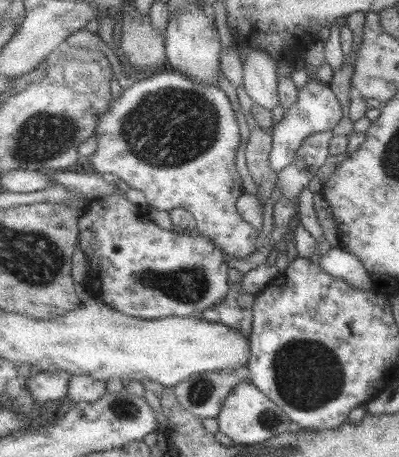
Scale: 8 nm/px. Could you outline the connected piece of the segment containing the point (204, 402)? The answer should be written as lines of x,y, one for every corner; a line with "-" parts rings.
242,365
235,369
206,371
191,374
174,387
180,404
188,412
203,418
216,418
223,400
235,384
248,381
247,368

